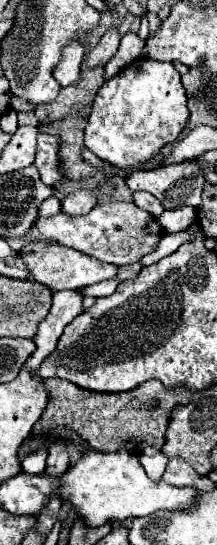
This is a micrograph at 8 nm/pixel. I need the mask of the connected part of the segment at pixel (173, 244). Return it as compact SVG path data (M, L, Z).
M190 231L166 233L166 235L160 239L160 245L158 245L152 253L148 253L148 255L144 255L144 257L140 259L140 265L152 265L152 263L160 261L162 257L172 255L184 241L190 241L190 239L192 239L192 233L190 233Z

